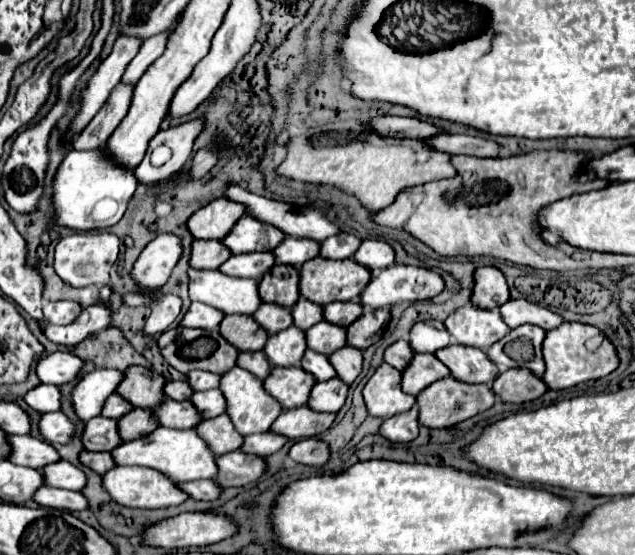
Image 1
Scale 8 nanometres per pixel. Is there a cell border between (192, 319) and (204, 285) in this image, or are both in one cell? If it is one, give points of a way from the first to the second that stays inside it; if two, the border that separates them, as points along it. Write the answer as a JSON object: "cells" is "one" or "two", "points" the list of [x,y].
{"cells":"two","points":[[192,301],[197,301],[203,304],[208,304],[209,306],[213,306],[213,308],[217,308],[218,311],[221,311],[226,315]]}

